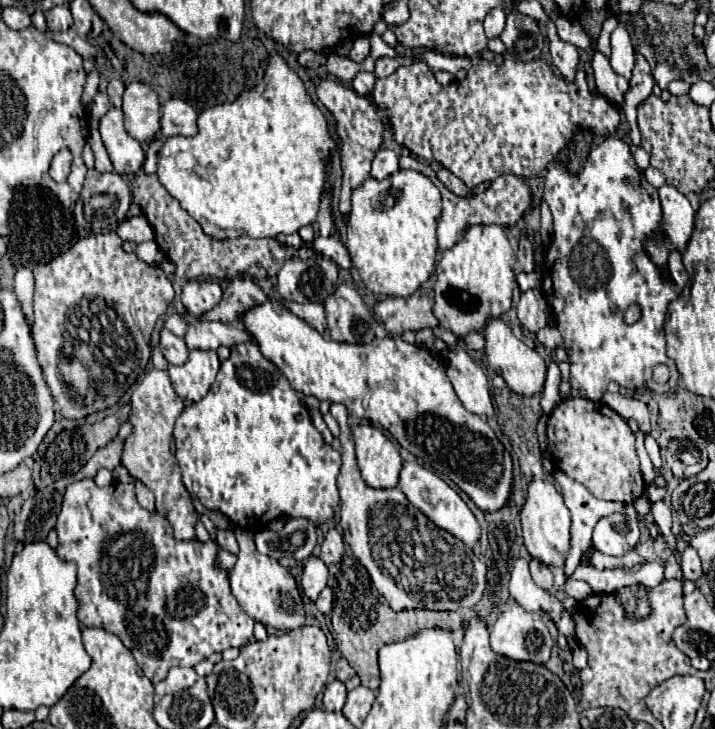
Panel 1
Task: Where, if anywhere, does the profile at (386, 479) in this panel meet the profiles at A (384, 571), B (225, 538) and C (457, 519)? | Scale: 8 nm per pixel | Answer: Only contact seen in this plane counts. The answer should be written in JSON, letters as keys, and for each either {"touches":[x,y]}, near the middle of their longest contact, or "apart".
{"A":{"touches":[359,466]},"B":"apart","C":{"touches":[399,474]}}

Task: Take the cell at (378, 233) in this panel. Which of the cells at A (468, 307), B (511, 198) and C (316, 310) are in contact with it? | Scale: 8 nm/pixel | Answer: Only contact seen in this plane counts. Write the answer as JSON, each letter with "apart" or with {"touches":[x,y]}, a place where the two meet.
{"A":{"touches":[435,264]},"B":{"touches":[440,200]},"C":"apart"}

